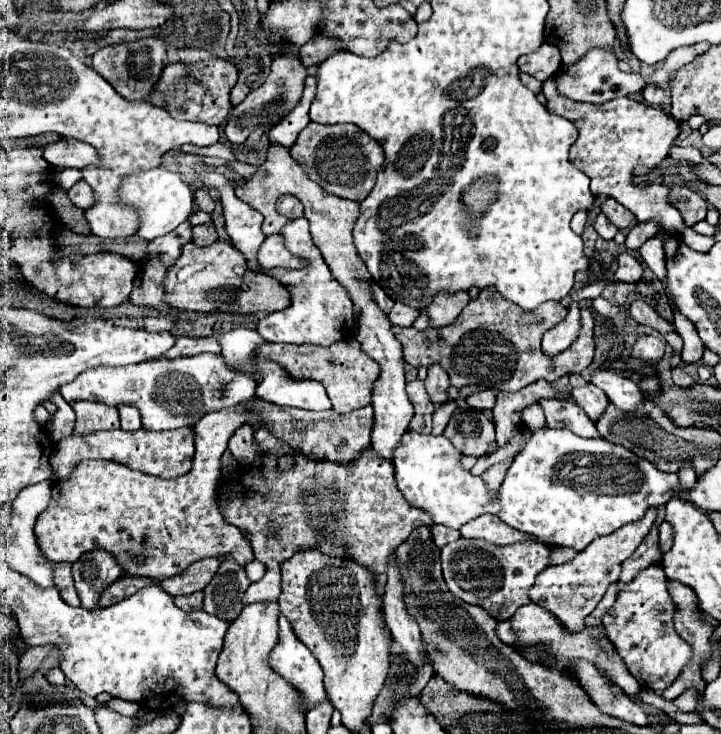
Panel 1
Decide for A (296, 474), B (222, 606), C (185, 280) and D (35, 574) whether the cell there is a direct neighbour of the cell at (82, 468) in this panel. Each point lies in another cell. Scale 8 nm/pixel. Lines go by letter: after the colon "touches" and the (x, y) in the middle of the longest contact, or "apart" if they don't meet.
A: touches (230, 523)
B: touches (234, 558)
C: apart
D: touches (35, 524)

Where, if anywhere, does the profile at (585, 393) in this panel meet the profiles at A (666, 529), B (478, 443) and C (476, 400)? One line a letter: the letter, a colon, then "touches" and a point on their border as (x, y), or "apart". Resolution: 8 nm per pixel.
A: apart
B: apart
C: apart

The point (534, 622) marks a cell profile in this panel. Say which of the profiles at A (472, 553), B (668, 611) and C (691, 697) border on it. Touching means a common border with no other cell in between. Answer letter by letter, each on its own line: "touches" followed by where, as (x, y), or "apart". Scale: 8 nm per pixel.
A: touches (517, 609)
B: touches (609, 610)
C: apart

